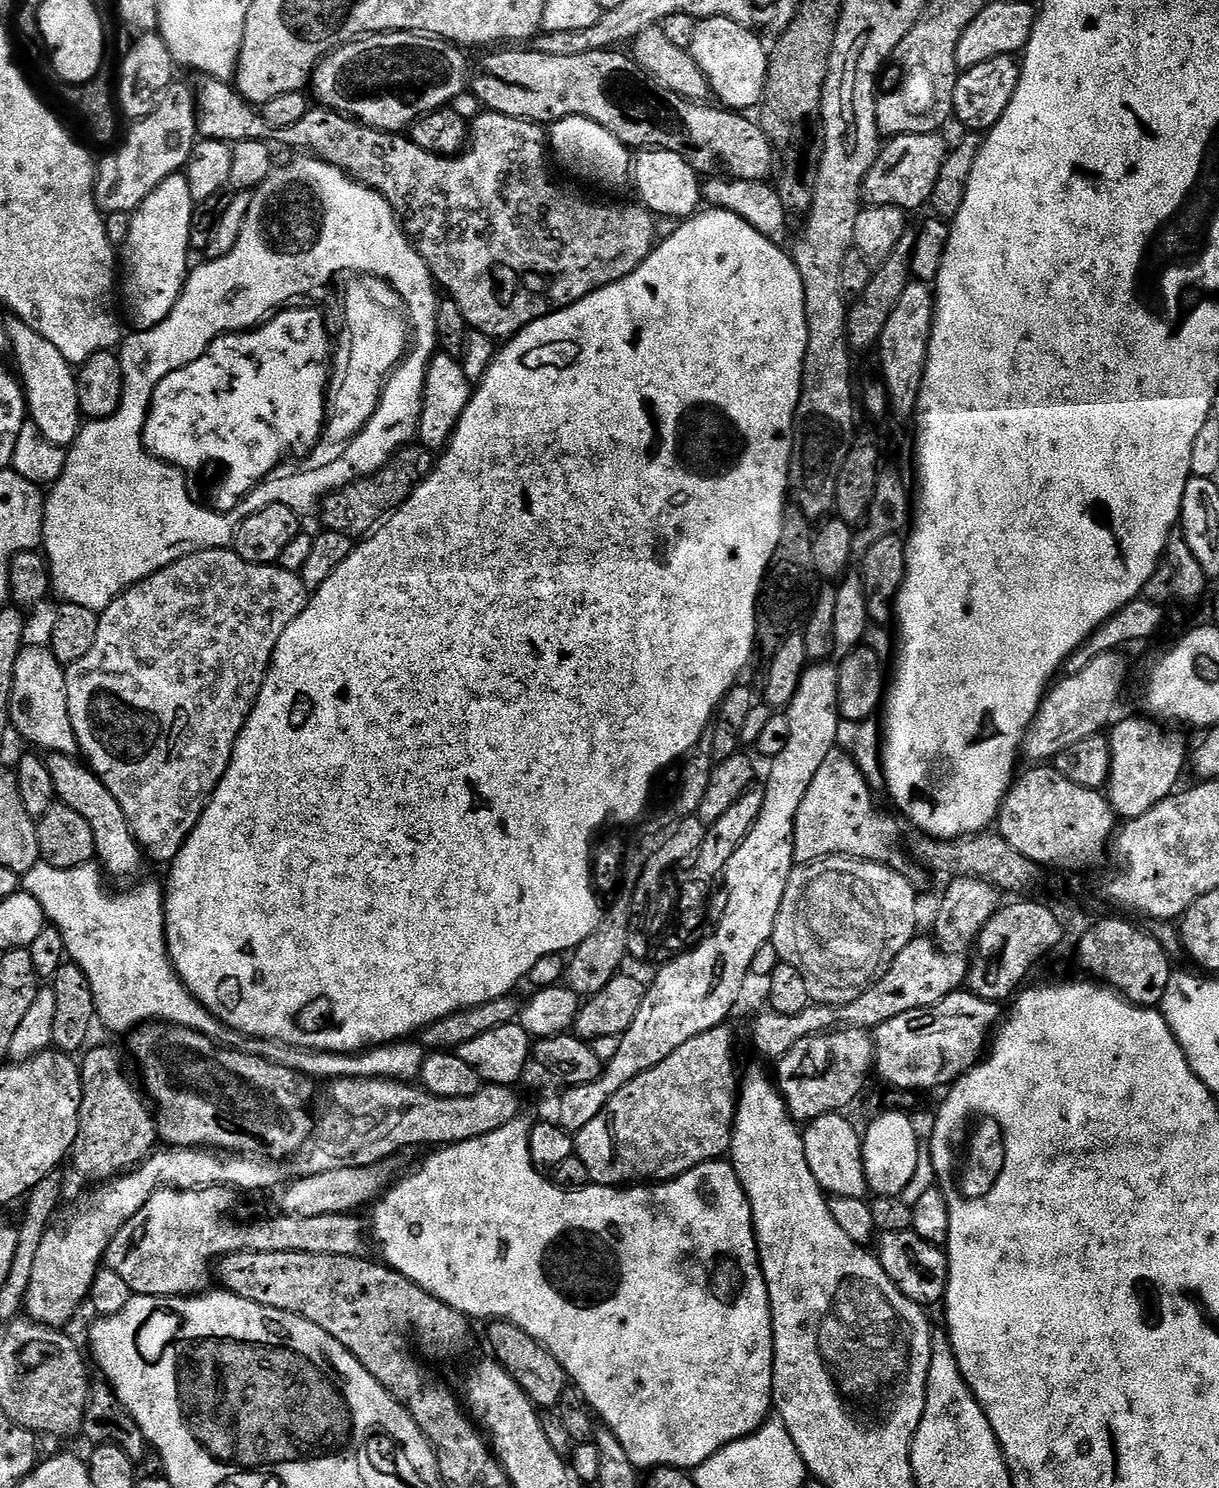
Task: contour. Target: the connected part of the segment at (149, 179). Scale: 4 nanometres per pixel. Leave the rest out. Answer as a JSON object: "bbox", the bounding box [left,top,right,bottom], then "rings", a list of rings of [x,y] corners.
{"bbox":[96,82,198,213],"rings":[[[179,82],[169,84],[168,91],[156,101],[155,110],[131,125],[128,137],[119,141],[120,149],[96,164],[96,205],[101,213],[136,211],[166,178],[183,173],[198,141],[196,99],[191,87]]]}

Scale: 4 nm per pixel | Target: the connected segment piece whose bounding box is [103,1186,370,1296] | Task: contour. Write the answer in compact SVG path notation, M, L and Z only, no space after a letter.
M223 1186L214 1188L159 1188L150 1198L150 1202L146 1202L146 1206L142 1206L142 1210L138 1210L138 1214L134 1214L134 1218L130 1218L130 1222L121 1226L118 1234L114 1234L114 1238L108 1244L108 1249L104 1252L103 1263L108 1270L118 1274L126 1282L129 1290L137 1296L194 1296L209 1291L211 1284L208 1283L211 1280L213 1283L214 1280L214 1262L219 1261L222 1256L229 1256L235 1252L305 1252L306 1254L334 1254L335 1256L364 1256L366 1252L364 1247L370 1244L369 1237L366 1235L365 1221L363 1224L358 1218L359 1215L356 1214L319 1216L318 1218L279 1214L280 1216L272 1216L269 1220L256 1220L253 1224L239 1224L238 1221L231 1220L227 1216L227 1212L232 1208L232 1196L234 1196L233 1189Z

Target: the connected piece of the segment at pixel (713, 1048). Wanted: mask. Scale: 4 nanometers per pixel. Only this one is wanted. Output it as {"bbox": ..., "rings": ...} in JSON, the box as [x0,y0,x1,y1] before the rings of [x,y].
{"bbox":[574,1026,738,1188],"rings":[[[721,1026],[699,1032],[694,1038],[690,1038],[690,1042],[682,1042],[682,1046],[678,1046],[678,1050],[674,1050],[674,1054],[670,1054],[670,1058],[666,1058],[662,1062],[658,1062],[658,1066],[646,1070],[646,1074],[638,1074],[638,1078],[634,1078],[634,1082],[626,1082],[622,1086],[622,1090],[618,1090],[618,1094],[614,1094],[614,1098],[610,1098],[610,1102],[606,1102],[602,1114],[598,1114],[598,1118],[594,1118],[594,1122],[589,1122],[586,1125],[586,1130],[575,1133],[576,1150],[574,1155],[582,1158],[592,1179],[592,1184],[601,1184],[603,1188],[644,1186],[649,1182],[672,1180],[675,1176],[681,1176],[689,1172],[690,1169],[697,1168],[699,1164],[705,1164],[729,1155],[732,1147],[732,1127],[736,1121],[737,1099],[738,1072],[736,1076],[736,1052],[732,1049],[731,1030],[728,1029],[728,1026]]]}

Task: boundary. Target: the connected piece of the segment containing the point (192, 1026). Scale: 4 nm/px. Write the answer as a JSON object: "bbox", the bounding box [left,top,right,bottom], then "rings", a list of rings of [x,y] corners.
{"bbox":[22,863,238,1046],"rings":[[[39,863],[33,866],[32,869],[30,869],[25,876],[22,877],[22,888],[23,891],[28,892],[30,895],[33,895],[34,898],[38,900],[38,903],[40,906],[42,906],[42,910],[44,911],[45,918],[47,920],[47,923],[51,925],[51,927],[57,928],[60,933],[62,934],[62,942],[64,943],[64,950],[67,956],[67,959],[71,961],[71,963],[77,964],[79,968],[82,970],[82,974],[86,974],[86,978],[90,978],[90,990],[94,990],[94,1006],[96,1007],[96,1015],[98,1017],[99,1023],[104,1023],[106,1027],[109,1028],[112,1032],[124,1032],[123,1034],[131,1033],[133,1030],[140,1027],[141,1024],[146,1024],[149,1022],[159,1022],[161,1024],[173,1024],[174,1026],[182,1026],[183,1028],[189,1028],[190,1030],[194,1032],[200,1032],[203,1036],[208,1036],[209,1039],[217,1041],[217,1042],[223,1042],[225,1045],[232,1046],[235,1045],[235,1040],[238,1040],[237,1033],[227,1029],[224,1027],[224,1024],[221,1022],[221,1020],[217,1020],[216,1017],[210,1015],[205,1008],[202,1006],[202,1002],[198,1002],[198,998],[194,998],[194,994],[190,994],[190,990],[188,987],[180,980],[180,975],[176,973],[176,967],[172,965],[172,960],[168,956],[168,936],[166,933],[164,933],[164,897],[166,895],[165,889],[163,887],[160,888],[158,885],[155,884],[154,881],[148,880],[145,882],[145,884],[136,884],[133,883],[131,886],[133,888],[128,888],[125,890],[125,892],[111,892],[110,889],[107,888],[106,885],[104,885],[104,880],[106,881],[106,876],[103,871],[95,863],[91,864],[83,864],[80,868],[55,868],[54,866],[50,866],[46,863]]]}

